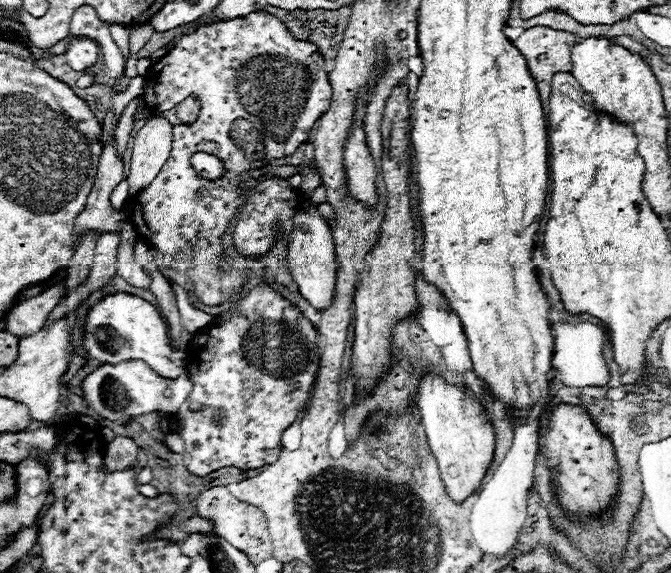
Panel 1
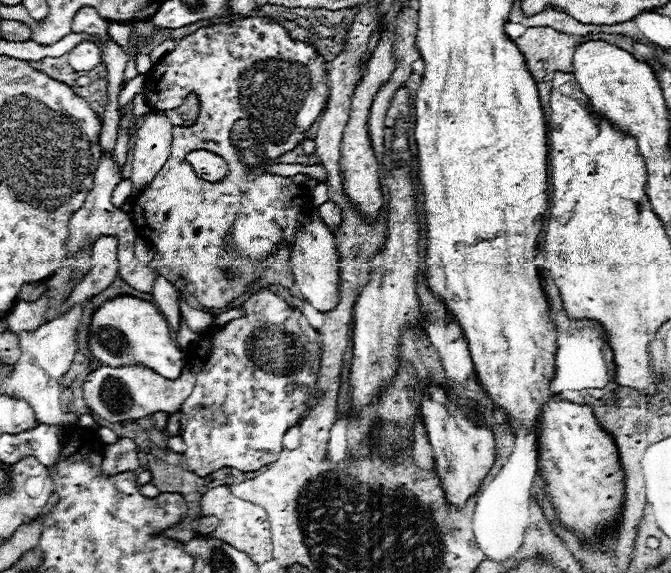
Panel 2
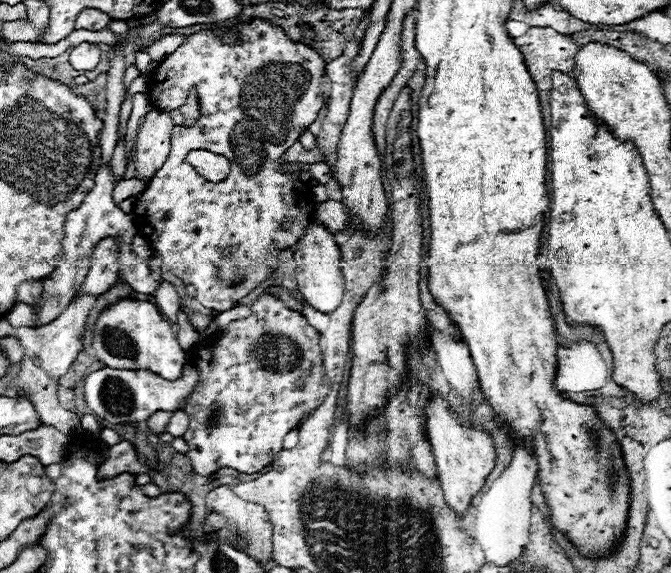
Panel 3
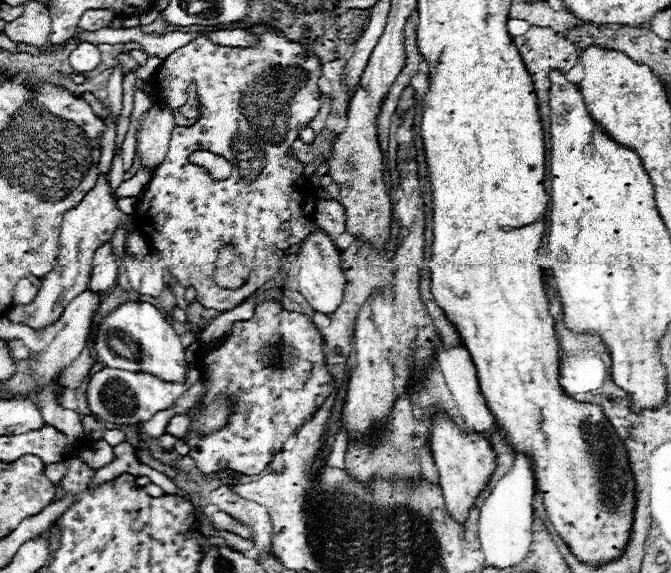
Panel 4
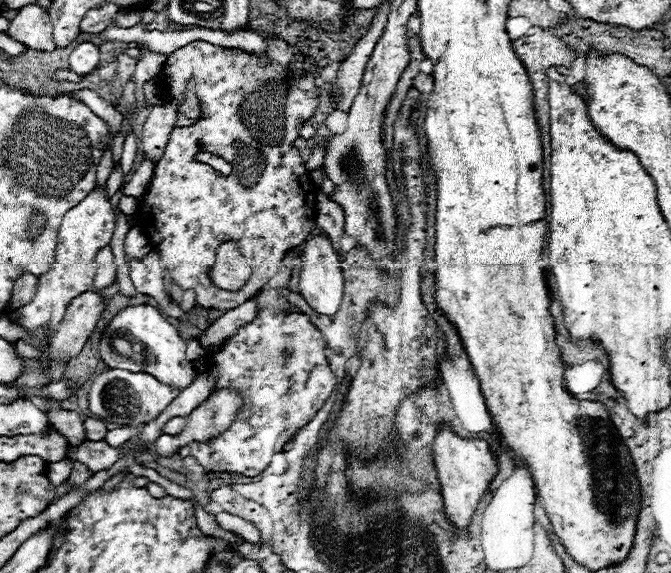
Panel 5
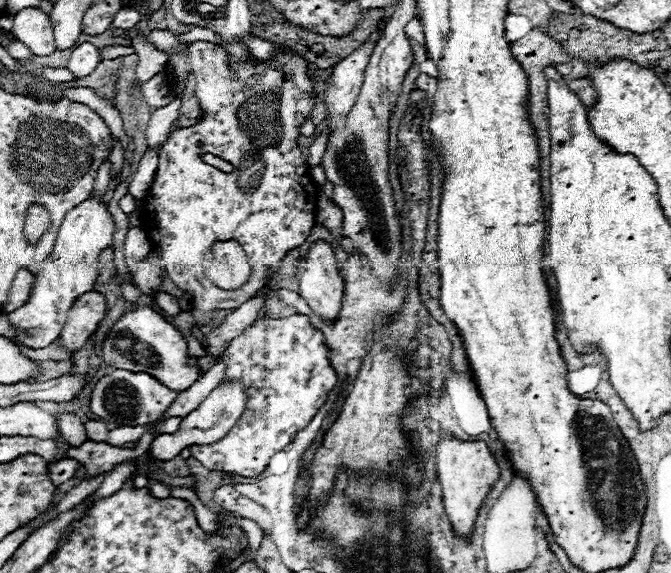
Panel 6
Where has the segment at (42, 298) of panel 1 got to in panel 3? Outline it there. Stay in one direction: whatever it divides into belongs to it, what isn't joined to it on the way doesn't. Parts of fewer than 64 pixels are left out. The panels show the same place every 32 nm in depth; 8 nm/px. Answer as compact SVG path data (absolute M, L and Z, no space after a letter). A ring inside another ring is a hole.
M16 304L6 312L6 320L12 326L32 326L34 320L34 312L28 304Z

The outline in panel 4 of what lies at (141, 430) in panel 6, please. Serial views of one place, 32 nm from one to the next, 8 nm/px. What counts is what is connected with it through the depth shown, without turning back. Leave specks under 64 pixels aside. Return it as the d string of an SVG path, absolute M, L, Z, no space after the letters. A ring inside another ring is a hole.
M106 429L102 439L105 440L110 446L115 447L118 444L126 441L126 436L128 436L128 432L124 432L124 430L119 429Z

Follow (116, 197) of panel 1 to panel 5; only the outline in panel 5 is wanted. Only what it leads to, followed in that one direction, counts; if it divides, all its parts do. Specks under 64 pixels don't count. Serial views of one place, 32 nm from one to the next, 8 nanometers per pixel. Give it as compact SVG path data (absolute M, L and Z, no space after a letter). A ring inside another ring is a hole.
M144 158L138 166L138 170L132 174L130 182L124 186L124 196L134 196L134 198L142 198L152 182L152 176L154 176L154 168L156 168L156 162L150 160L150 158Z

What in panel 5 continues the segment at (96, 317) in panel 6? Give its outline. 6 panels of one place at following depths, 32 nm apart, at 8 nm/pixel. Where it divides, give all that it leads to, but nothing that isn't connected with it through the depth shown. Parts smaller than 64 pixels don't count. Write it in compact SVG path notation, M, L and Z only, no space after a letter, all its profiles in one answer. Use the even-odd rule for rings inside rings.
M90 290L74 298L66 310L64 322L60 324L58 332L52 336L48 344L52 352L52 358L48 360L68 362L70 358L74 358L84 348L102 312L104 312L104 298L98 292Z

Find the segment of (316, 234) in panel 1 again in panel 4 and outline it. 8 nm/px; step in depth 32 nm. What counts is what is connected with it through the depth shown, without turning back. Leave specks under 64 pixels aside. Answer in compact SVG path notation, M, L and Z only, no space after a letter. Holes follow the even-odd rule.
M320 228L310 232L308 238L300 244L300 252L296 254L296 262L300 266L298 272L298 292L308 300L308 304L320 312L320 314L334 314L342 302L344 294L344 274L340 268L340 254L330 240L328 234L324 234Z

